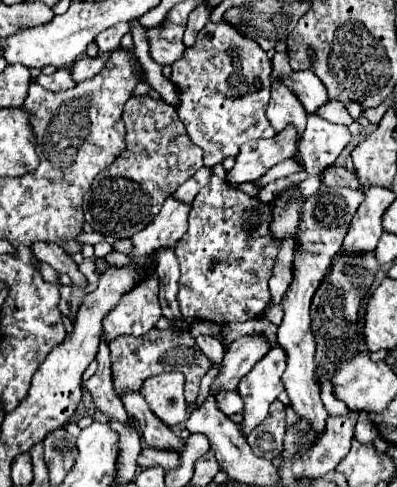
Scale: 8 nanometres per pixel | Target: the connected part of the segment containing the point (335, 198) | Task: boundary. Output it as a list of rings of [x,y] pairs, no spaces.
[[[321,186],[317,194],[305,200],[303,204],[303,218],[299,224],[299,246],[305,254],[297,256],[295,260],[295,274],[293,274],[293,284],[291,290],[283,296],[283,322],[277,332],[277,342],[283,346],[287,352],[287,370],[283,372],[283,384],[285,390],[291,398],[291,406],[301,418],[307,418],[317,432],[325,430],[325,420],[327,420],[327,410],[319,398],[319,386],[315,382],[315,340],[311,334],[311,318],[309,318],[309,304],[311,298],[321,284],[323,276],[327,274],[331,266],[333,254],[341,250],[343,238],[347,234],[347,228],[351,224],[351,218],[357,210],[357,206],[363,202],[363,192],[361,190],[349,190],[349,188],[329,188]]]

